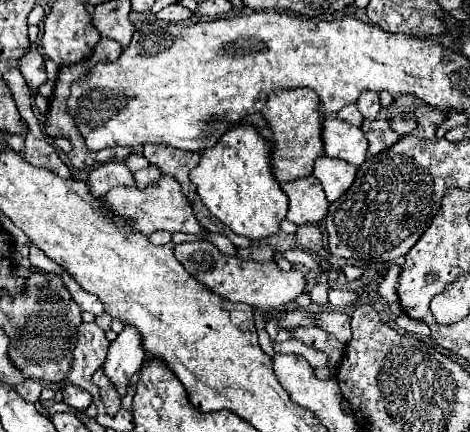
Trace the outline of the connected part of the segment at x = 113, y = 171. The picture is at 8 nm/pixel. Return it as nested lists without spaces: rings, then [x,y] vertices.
[[[102,163],[96,169],[90,171],[86,185],[90,187],[90,193],[98,199],[104,193],[108,193],[112,187],[132,187],[134,185],[134,177],[132,171],[126,169],[124,163]]]

